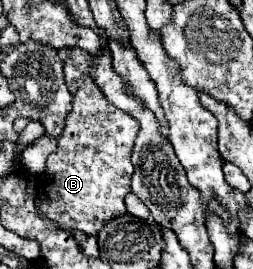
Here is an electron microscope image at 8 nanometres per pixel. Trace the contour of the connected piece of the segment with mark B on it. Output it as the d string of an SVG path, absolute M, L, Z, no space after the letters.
M72 48L68 60L64 60L64 80L74 96L72 110L66 118L58 148L50 154L46 170L38 180L38 208L62 228L80 230L86 236L98 236L108 220L126 214L124 196L130 192L134 172L130 154L138 134L138 120L110 104L94 84L90 76L92 58L92 54Z

